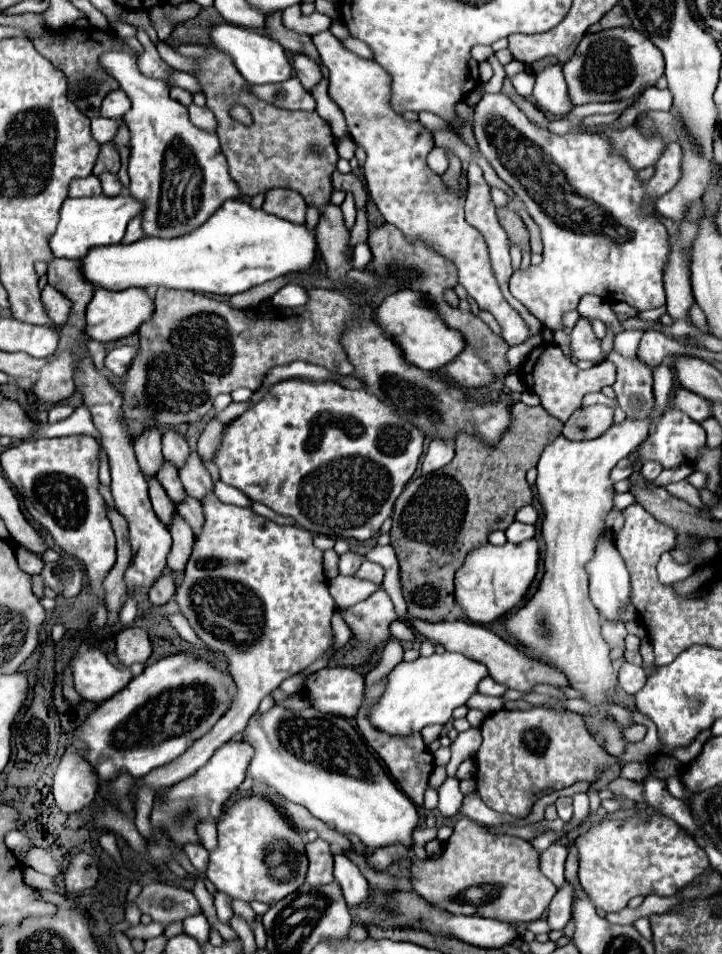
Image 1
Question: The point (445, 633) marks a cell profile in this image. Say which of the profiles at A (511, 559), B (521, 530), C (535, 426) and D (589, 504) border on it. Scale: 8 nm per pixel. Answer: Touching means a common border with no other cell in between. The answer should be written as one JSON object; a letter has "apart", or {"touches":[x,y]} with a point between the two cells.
{"A":{"touches":[474,622]},"B":"apart","C":{"touches":[424,619]},"D":{"touches":[541,661]}}

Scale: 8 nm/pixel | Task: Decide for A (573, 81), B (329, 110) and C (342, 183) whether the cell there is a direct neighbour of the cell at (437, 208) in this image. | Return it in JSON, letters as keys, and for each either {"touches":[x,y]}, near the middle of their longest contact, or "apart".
{"A":"apart","B":{"touches":[338,106]},"C":{"touches":[365,188]}}

